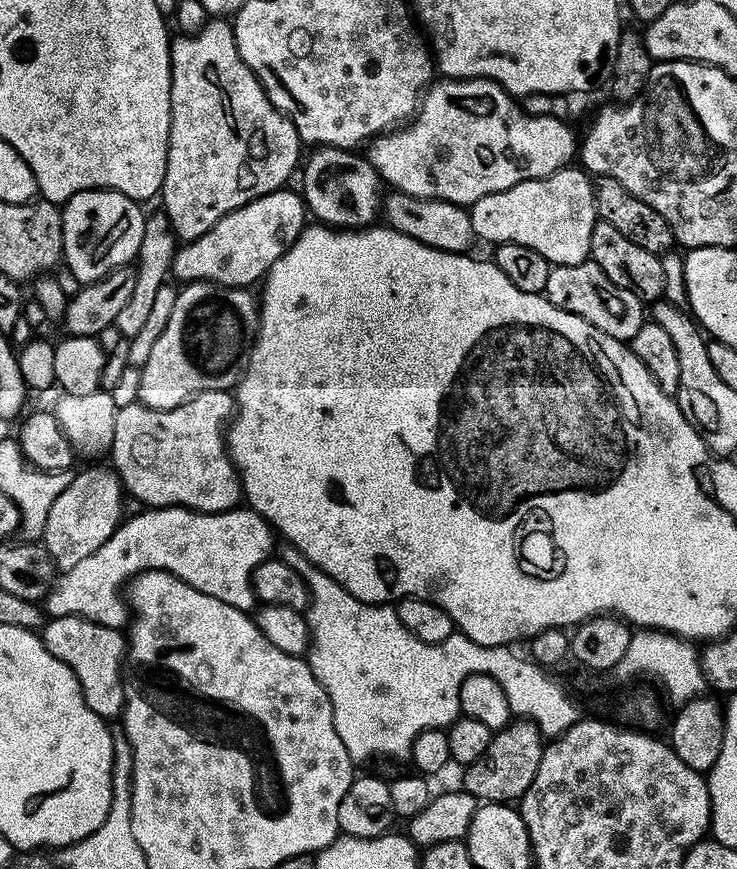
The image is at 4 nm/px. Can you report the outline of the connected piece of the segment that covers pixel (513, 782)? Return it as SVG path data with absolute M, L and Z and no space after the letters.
M527 718L513 719L493 735L486 754L482 754L478 762L463 769L463 791L469 792L477 802L490 804L518 802L524 797L526 790L530 790L534 774L538 774L538 766L542 762L545 747L545 737L540 735L540 727L537 724Z

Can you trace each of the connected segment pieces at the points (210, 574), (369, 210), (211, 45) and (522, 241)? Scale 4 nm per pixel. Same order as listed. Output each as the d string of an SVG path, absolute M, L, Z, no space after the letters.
M237 506L230 512L193 512L191 508L154 508L140 511L144 512L137 516L129 515L116 529L115 534L102 542L102 546L98 546L94 554L90 554L90 558L82 558L78 566L67 569L57 579L46 597L49 617L79 616L81 620L89 620L104 628L123 629L129 623L130 608L122 589L142 572L168 572L202 590L202 594L210 594L210 598L218 598L235 608L248 610L257 603L256 596L252 593L252 575L263 560L273 555L274 529L263 516L247 506Z
M328 147L324 151L317 151L315 158L305 159L302 176L301 193L305 201L305 207L317 221L329 227L337 227L341 230L358 230L362 227L369 227L379 217L382 206L382 179L367 157L357 154L351 149Z
M212 18L197 32L180 34L171 41L170 54L170 138L166 178L162 189L162 211L181 241L206 234L226 214L246 206L254 198L279 192L301 163L302 141L298 130L282 115L246 66L236 45L233 25L224 18Z
M583 167L559 168L541 180L510 186L510 190L482 198L471 205L470 211L477 237L481 241L489 240L489 245L530 246L530 250L538 250L553 266L582 264L589 259L590 234L594 234L598 205L593 181Z

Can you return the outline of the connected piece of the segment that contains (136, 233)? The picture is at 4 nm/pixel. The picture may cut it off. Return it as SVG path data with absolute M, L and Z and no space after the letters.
M90 188L70 197L63 205L63 263L80 279L81 285L101 280L115 268L131 265L140 254L146 212L126 194L110 188Z

